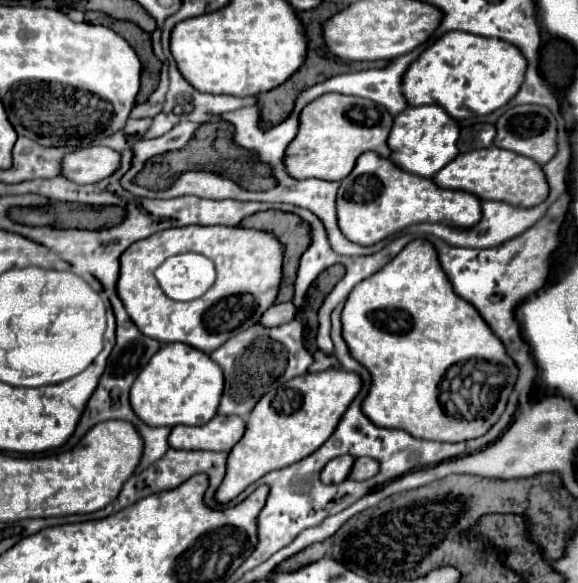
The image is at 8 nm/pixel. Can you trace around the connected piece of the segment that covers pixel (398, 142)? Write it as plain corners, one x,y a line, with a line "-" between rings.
408,106
404,112
400,112
394,118
390,136
388,136
388,148
390,148
390,160
402,168
404,172
432,178
438,170
442,170
448,162
452,162
458,154
456,140
458,140
458,124
452,120
442,108
438,106

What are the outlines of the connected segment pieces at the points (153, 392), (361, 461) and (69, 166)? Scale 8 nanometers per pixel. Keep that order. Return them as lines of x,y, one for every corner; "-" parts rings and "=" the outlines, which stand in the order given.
180,342
164,344
134,380
130,404
134,414
148,426
204,426
216,416
222,388
222,370
208,354
=
356,458
352,472
350,472
350,480
368,480
378,472
378,462
372,458
=
86,146
68,152
60,162
60,174
74,184
94,184
110,176
120,164
120,154
106,146

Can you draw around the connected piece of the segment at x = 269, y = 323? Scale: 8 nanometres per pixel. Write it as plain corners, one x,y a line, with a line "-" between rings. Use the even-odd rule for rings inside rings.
286,302
286,304
276,304
276,306
270,306
264,314
262,314
262,320
260,324
264,328
274,328
278,324
286,324
294,318
296,314
296,308
292,302

